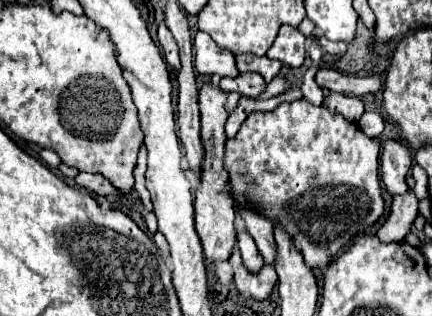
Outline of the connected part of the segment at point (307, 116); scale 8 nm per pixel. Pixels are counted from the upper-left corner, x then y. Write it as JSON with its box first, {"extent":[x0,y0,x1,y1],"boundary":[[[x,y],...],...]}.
{"extent":[226,99,384,269],"boundary":[[[298,99],[292,103],[280,103],[274,111],[268,113],[260,113],[254,111],[250,113],[250,117],[246,117],[246,121],[242,123],[240,131],[236,133],[234,139],[226,141],[226,169],[230,173],[230,187],[232,187],[232,197],[236,207],[240,205],[252,205],[252,209],[256,209],[256,213],[264,213],[264,217],[268,217],[268,221],[282,225],[284,231],[292,237],[296,249],[300,249],[306,265],[310,269],[322,269],[328,265],[328,261],[332,261],[332,257],[336,257],[336,253],[340,253],[344,247],[350,245],[350,241],[360,235],[364,229],[372,227],[384,213],[384,187],[380,185],[380,145],[378,139],[370,139],[368,135],[362,133],[362,129],[356,123],[346,121],[344,117],[340,117],[340,113],[332,113],[330,109],[324,107],[316,107],[306,99]]]}

